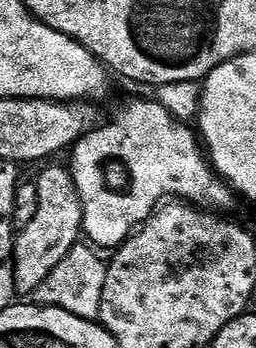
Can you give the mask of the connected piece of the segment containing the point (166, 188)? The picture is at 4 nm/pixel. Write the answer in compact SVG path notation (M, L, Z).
M157 100L129 103L108 126L100 124L80 138L69 157L69 169L83 205L83 232L99 248L122 246L164 200L186 200L200 208L214 208L219 212L227 212L237 201L235 191L216 174L198 133L188 123L175 119Z

